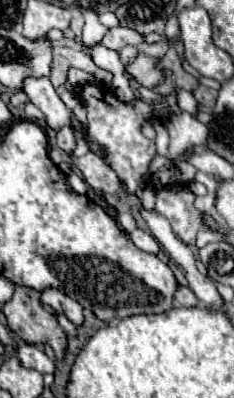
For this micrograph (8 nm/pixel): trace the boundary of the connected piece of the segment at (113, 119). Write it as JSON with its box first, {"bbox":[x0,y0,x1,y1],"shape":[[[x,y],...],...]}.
{"bbox":[80,85,156,193],"shape":[[[84,85],[80,89],[80,99],[88,109],[88,131],[98,141],[106,153],[110,153],[110,161],[114,161],[114,171],[122,181],[126,181],[126,187],[136,193],[140,189],[140,181],[148,171],[150,161],[156,155],[154,141],[146,139],[140,133],[140,127],[146,123],[146,117],[152,115],[152,107],[144,101],[136,101],[136,107],[122,103],[114,97],[112,91],[104,89],[102,85]]]}

